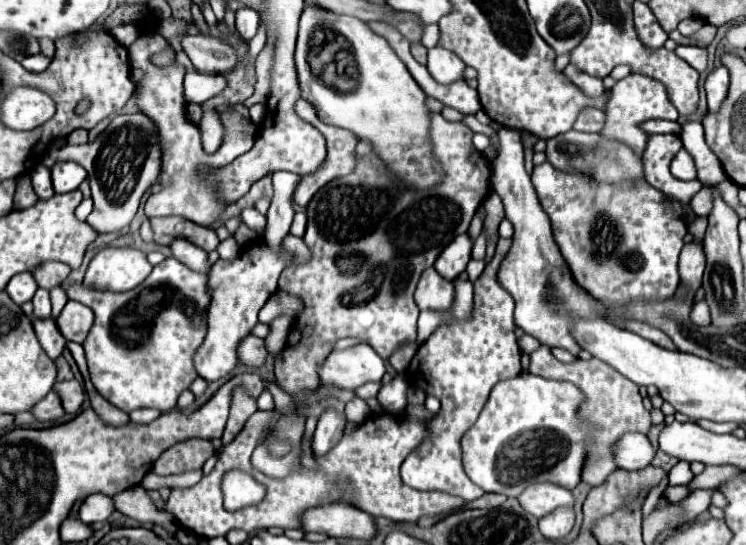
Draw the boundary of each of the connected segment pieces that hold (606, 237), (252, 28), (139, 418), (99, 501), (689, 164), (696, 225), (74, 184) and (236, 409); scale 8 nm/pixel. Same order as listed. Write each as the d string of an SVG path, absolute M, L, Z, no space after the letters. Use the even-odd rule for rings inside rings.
M543 163L543 165L537 165L533 169L533 175L531 175L531 181L535 185L535 191L539 195L539 201L541 201L541 207L543 211L549 215L551 219L551 227L553 227L553 237L555 237L555 243L559 245L561 249L561 255L565 257L569 269L573 271L573 279L577 281L577 285L581 285L585 291L589 291L595 299L603 299L603 301L611 301L611 303L629 303L629 301L635 301L635 299L645 299L645 301L651 301L651 299L667 299L671 297L677 287L679 287L679 273L677 273L677 259L679 259L679 251L683 247L683 237L687 233L687 225L681 221L681 219L675 219L665 207L663 207L663 199L665 195L659 193L655 187L651 187L647 181L629 181L629 183L623 183L623 185L597 185L581 175L569 175L569 173L561 173L557 171L551 163Z
M239 9L237 11L237 31L239 35L245 39L245 41L251 41L251 37L257 33L257 27L259 27L259 13L255 9Z
M135 409L131 411L131 421L133 423L151 423L153 419L157 419L161 413L157 409Z
M89 495L81 507L79 507L79 519L87 525L91 523L99 523L99 521L105 521L111 513L115 511L115 503L111 497L107 495Z
M681 149L675 159L671 161L671 173L681 179L681 181L691 181L691 179L697 179L697 169L695 169L695 163L693 163L693 157Z
M697 217L697 219L689 225L689 233L695 237L695 243L697 243L697 245L703 243L703 237L705 237L705 229L707 229L707 226L707 217Z
M57 161L51 167L51 177L55 193L69 193L75 191L85 181L87 171L75 161Z
M235 387L231 395L231 411L229 411L229 421L223 431L223 443L227 445L247 423L247 419L257 411L257 403L253 397L247 395L243 387Z

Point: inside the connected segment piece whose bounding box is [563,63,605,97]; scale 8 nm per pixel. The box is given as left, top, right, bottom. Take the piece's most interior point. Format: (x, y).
(593, 86)

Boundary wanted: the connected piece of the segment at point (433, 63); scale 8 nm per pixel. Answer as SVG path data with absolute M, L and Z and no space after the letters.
M433 47L433 49L429 49L427 69L437 83L451 85L451 83L463 79L465 63L455 53L441 49L441 47Z

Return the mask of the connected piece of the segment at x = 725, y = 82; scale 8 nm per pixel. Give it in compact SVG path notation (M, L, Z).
M717 67L715 71L711 71L707 75L707 79L705 79L705 93L707 93L709 111L719 109L719 105L727 97L727 89L729 89L729 73L727 73L725 67Z

